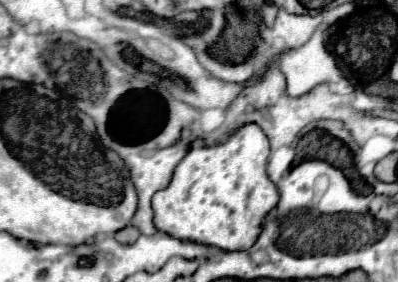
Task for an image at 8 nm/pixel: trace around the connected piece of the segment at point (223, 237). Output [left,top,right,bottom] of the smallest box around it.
[153,124,279,250]

